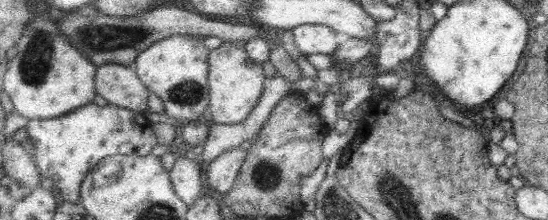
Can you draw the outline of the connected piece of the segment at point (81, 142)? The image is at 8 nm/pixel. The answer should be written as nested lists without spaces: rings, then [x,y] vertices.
[[[95,102],[82,106],[79,109],[75,109],[74,111],[71,111],[70,113],[67,113],[66,115],[63,115],[62,117],[57,118],[50,118],[50,119],[31,119],[28,121],[28,123],[25,126],[25,130],[30,137],[30,140],[32,141],[32,153],[34,157],[36,158],[35,162],[38,165],[39,173],[47,178],[51,178],[52,182],[54,183],[54,186],[57,187],[60,192],[59,195],[62,196],[64,201],[69,201],[72,203],[79,203],[82,196],[82,184],[85,180],[85,177],[93,172],[93,169],[95,167],[98,167],[101,163],[104,162],[104,159],[110,156],[115,155],[139,155],[139,156],[147,156],[151,154],[153,150],[153,146],[157,144],[157,138],[155,137],[155,132],[153,132],[153,122],[147,118],[147,116],[144,115],[144,113],[141,113],[139,111],[129,110],[128,108],[119,106],[119,105],[113,105],[113,104],[107,104],[105,106],[101,106]]]

